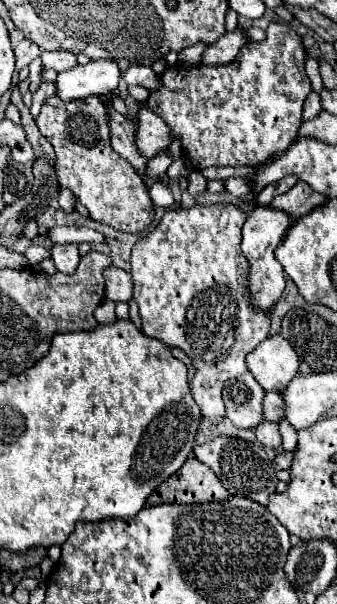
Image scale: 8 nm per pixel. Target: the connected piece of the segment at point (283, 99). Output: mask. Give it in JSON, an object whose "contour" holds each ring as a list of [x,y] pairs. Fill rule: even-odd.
{"contour":[[[270,23],[266,29],[266,39],[244,45],[244,49],[236,55],[236,61],[230,61],[228,65],[168,67],[160,75],[160,87],[150,91],[148,101],[140,103],[140,109],[148,107],[152,113],[162,117],[162,121],[170,127],[172,141],[180,139],[184,159],[194,171],[202,171],[206,167],[256,167],[286,151],[298,135],[302,125],[302,105],[312,91],[304,71],[304,59],[306,51],[302,37],[288,23]]]}

